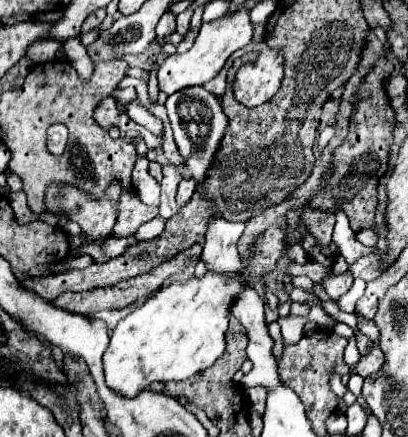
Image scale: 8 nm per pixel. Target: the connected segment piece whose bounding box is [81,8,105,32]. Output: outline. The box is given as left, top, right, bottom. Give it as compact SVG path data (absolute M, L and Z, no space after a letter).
M99 8L99 10L95 10L91 16L87 16L87 18L85 18L85 22L83 22L81 30L83 30L83 32L89 32L89 30L97 28L103 20L105 20L105 8Z

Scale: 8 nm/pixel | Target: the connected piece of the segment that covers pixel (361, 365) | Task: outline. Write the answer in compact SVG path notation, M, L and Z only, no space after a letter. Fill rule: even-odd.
M375 346L375 348L369 352L369 356L361 358L361 360L357 362L355 372L357 372L357 374L361 374L363 378L367 378L367 376L375 374L377 370L381 370L381 368L383 368L383 364L385 364L383 352L381 352L381 348L377 348L377 346Z

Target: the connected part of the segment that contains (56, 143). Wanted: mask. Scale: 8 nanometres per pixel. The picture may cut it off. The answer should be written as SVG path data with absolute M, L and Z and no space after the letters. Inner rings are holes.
M63 124L49 126L49 130L47 130L47 148L49 148L49 152L55 154L55 156L59 156L59 154L63 154L65 144L67 144L65 126Z

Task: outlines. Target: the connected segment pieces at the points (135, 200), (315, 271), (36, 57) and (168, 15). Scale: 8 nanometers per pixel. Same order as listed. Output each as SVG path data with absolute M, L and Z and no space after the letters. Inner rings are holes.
M127 192L121 196L121 206L119 206L119 216L113 228L113 236L115 238L133 236L141 224L153 220L157 214L159 214L157 208L149 208L147 204L139 200L139 196L135 196L133 192Z
M305 262L305 264L291 264L289 268L287 268L287 275L303 275L309 276L311 280L313 280L313 284L315 284L315 294L317 296L325 296L325 300L329 300L329 294L325 292L325 288L323 288L323 280L327 278L327 276L331 276L333 274L333 270L331 268L327 268L327 266L323 266L323 264L319 264L319 262Z
M39 38L33 44L29 44L25 56L29 56L35 64L45 64L55 58L55 54L61 50L63 42L55 38Z
M166 12L159 20L156 26L156 36L158 38L164 38L176 29L176 16L171 12Z

